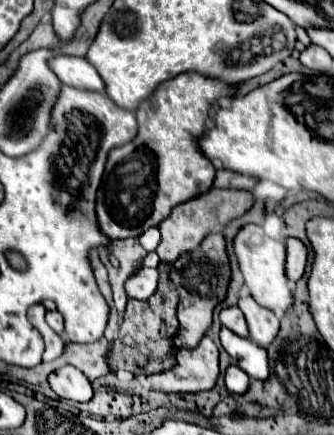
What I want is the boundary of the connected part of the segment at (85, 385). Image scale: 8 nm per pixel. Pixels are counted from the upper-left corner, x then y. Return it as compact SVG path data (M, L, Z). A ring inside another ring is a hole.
M64 366L48 376L50 388L66 400L88 402L92 398L92 386L88 378L74 366Z

